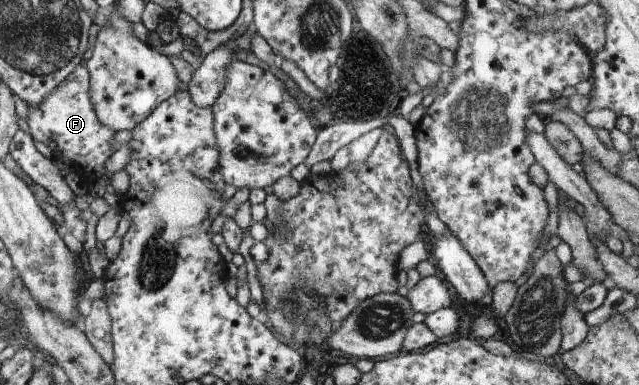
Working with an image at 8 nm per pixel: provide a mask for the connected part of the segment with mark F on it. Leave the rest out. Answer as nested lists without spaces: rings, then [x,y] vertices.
[[[86,67],[75,68],[41,104],[29,108],[26,121],[35,141],[59,149],[63,157],[72,161],[75,172],[88,189],[100,177],[110,179],[111,174],[105,174],[105,161],[115,152],[112,148],[115,131],[102,124],[94,109],[90,97],[90,73]]]

